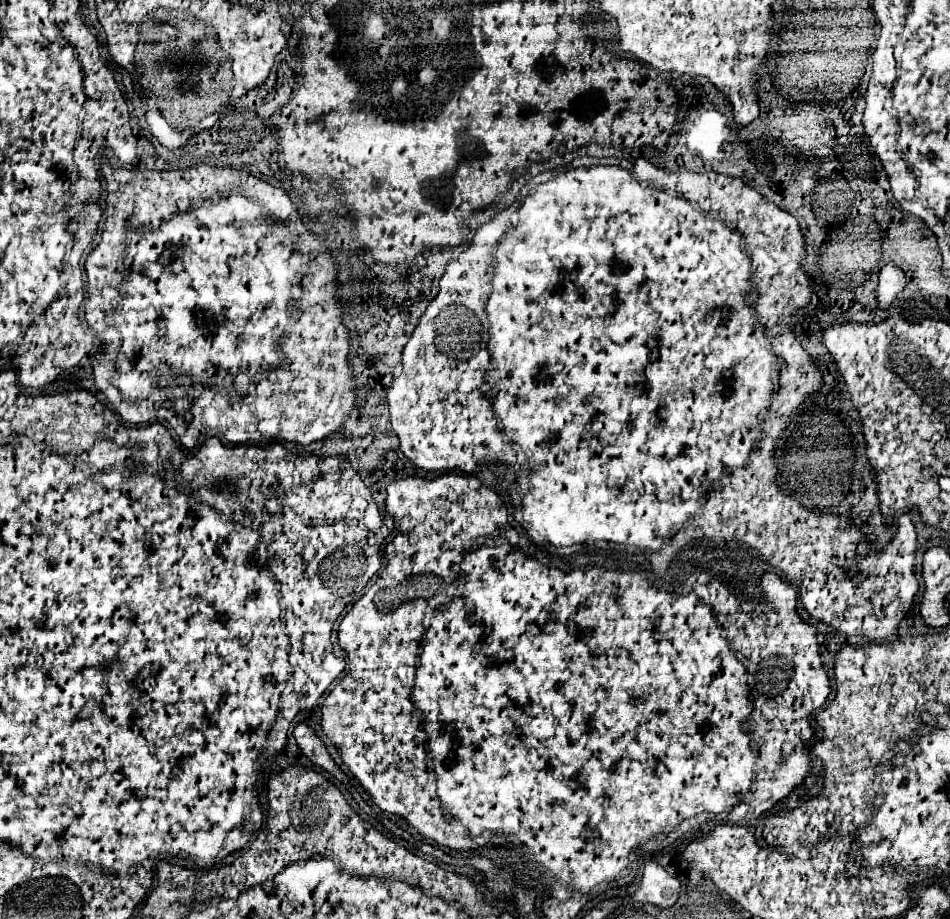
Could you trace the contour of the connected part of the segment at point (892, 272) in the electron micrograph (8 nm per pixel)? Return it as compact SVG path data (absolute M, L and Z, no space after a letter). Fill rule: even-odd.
M884 263L878 275L880 275L880 283L876 289L878 301L896 301L898 293L902 293L904 285L908 283L906 273L894 263Z

